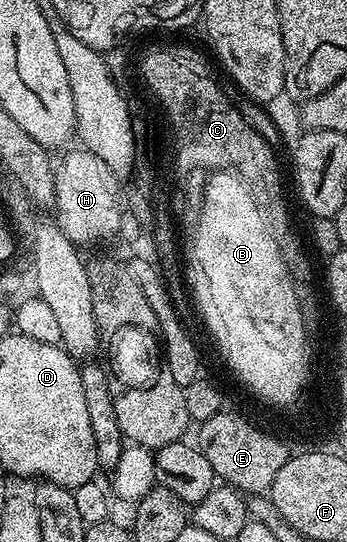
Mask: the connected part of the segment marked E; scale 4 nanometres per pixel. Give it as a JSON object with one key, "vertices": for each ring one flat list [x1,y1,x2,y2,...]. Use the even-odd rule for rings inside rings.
{"vertices":[[227,412,210,416,210,420,199,423,198,430,198,449,202,456,206,456,206,460,210,460,210,468,214,468,221,483,234,486,248,496,260,496,271,491,278,468,286,464,284,450,276,434,267,434,254,423,247,422,242,415]]}

